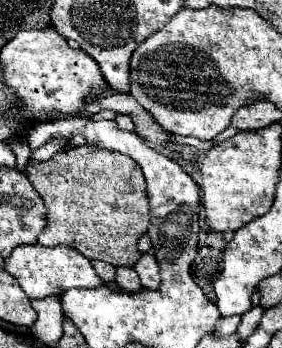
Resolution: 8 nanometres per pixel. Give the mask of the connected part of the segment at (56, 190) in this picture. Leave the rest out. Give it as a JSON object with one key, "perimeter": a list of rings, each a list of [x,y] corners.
{"perimeter":[[[79,146],[71,150],[57,152],[47,162],[37,162],[27,166],[27,178],[39,192],[47,206],[47,224],[39,236],[43,246],[69,246],[81,252],[89,260],[103,260],[113,266],[133,266],[141,252],[137,250],[137,240],[147,232],[149,226],[149,200],[145,194],[143,172],[125,154],[97,150],[91,146]]]}

